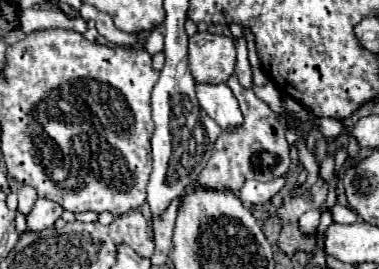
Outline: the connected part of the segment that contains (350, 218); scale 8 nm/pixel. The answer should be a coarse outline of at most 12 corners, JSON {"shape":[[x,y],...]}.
{"shape":[[323,206],[319,212],[331,212],[337,224],[355,224],[359,220],[347,206]]}

